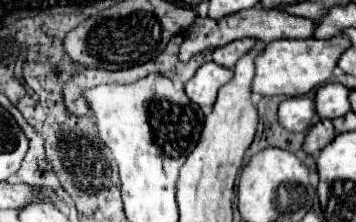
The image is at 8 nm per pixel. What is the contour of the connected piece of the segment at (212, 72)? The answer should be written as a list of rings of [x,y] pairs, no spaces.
[[[207,61],[205,65],[201,65],[195,75],[187,81],[185,85],[185,93],[187,97],[197,103],[199,107],[205,107],[205,105],[213,105],[215,99],[217,99],[217,91],[221,85],[225,85],[229,79],[233,77],[233,71],[213,63],[213,61]]]

